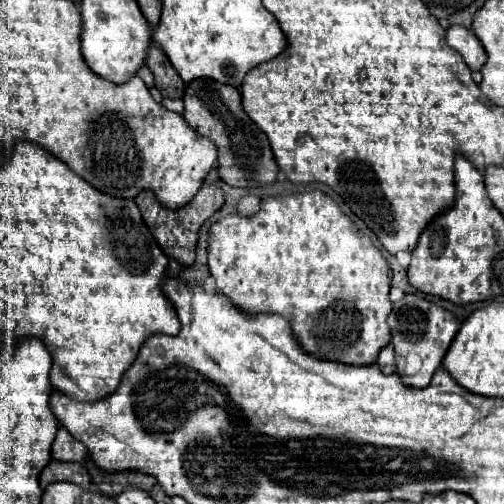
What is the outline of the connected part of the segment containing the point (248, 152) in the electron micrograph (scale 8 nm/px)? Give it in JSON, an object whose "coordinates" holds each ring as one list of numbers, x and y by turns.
{"coordinates":[[197,78,185,86,183,118,203,136,219,146,219,176,231,186,257,188,275,182,277,164,267,136,247,118,241,108,241,94,237,88,219,84,209,78]]}

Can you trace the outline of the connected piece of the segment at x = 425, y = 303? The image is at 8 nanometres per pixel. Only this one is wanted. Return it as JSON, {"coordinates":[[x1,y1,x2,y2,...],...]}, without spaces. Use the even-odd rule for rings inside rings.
{"coordinates":[[407,294,403,300,397,300,393,304,387,324,393,336,397,372,403,374,403,382,407,382,407,386,425,388,431,382,435,370,441,366,445,352,459,330,457,318,449,310,437,306,431,300,425,300,417,294],[411,358,415,358,415,362]]}

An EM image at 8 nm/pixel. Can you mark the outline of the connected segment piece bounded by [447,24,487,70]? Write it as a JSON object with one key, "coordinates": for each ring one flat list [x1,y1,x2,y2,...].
{"coordinates":[[457,24,449,26,447,28,447,44,463,56,465,64,471,70,481,70,481,66,487,60,487,54,483,50,481,42,477,40,477,36,469,28,463,28,463,26,457,26]]}

